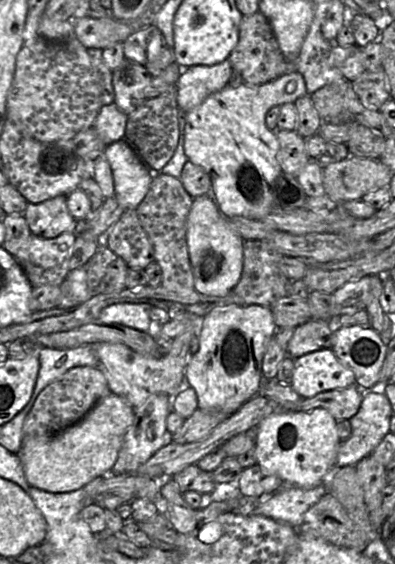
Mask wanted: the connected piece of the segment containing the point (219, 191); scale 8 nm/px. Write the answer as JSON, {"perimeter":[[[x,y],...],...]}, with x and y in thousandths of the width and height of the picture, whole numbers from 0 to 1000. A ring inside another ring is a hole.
{"perimeter":[[[747,126],[663,151],[613,147],[603,154],[570,152],[466,202],[466,270],[476,284],[509,294],[529,309],[537,324],[532,344],[562,381],[661,390],[691,374],[694,321],[714,305],[714,298],[704,284],[706,252],[696,234],[673,222],[673,202],[691,188],[747,183],[770,168],[777,168],[770,138]]]}

